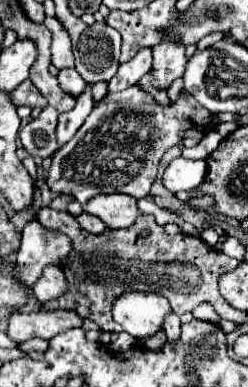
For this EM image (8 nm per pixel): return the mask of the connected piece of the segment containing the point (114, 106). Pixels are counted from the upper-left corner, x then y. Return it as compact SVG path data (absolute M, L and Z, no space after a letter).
M139 86L107 94L93 106L73 140L53 154L47 186L57 194L71 196L79 204L89 202L97 194L115 192L145 198L155 180L161 156L183 138L183 132L193 128L207 134L215 124L219 124L219 120L197 106L189 94L179 96L179 100L167 108L159 106Z

